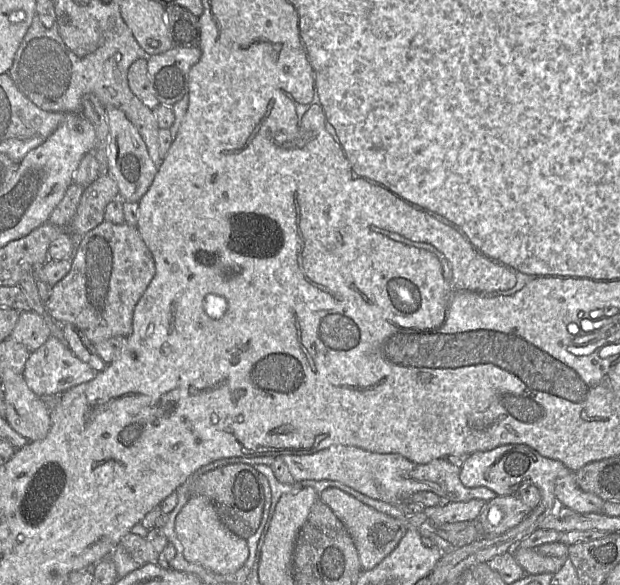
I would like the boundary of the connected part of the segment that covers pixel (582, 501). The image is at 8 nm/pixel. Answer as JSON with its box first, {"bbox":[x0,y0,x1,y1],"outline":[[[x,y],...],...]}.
{"bbox":[555,472,604,513],"outline":[[[569,472],[555,482],[555,497],[558,506],[579,513],[601,513],[604,500],[582,491],[575,481],[575,472]]]}

